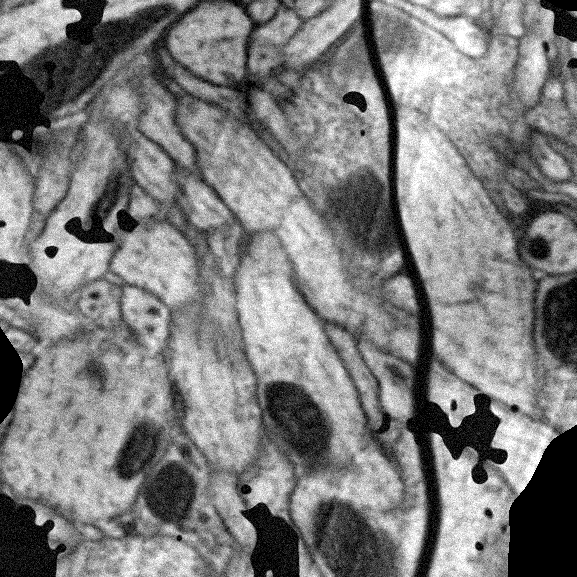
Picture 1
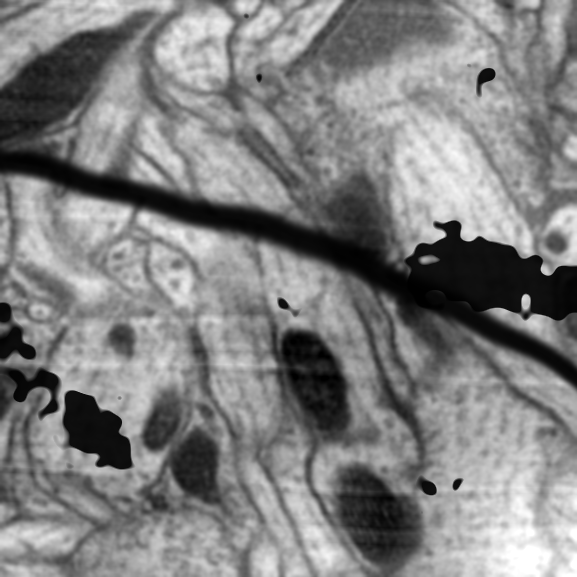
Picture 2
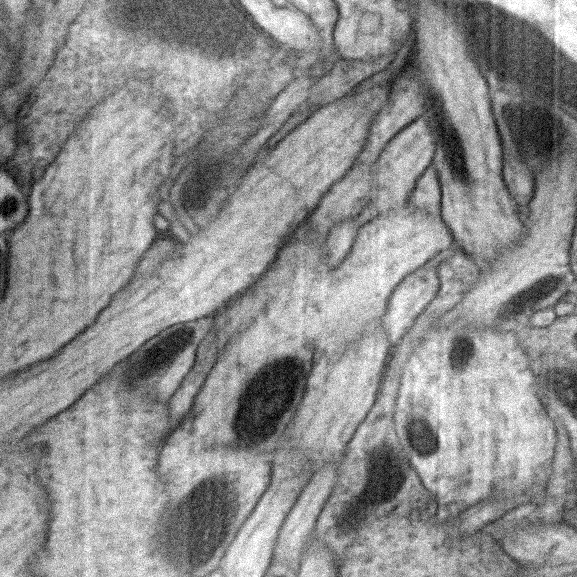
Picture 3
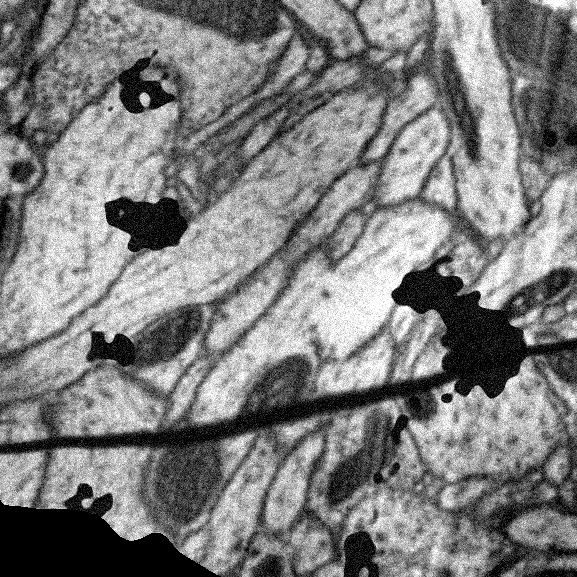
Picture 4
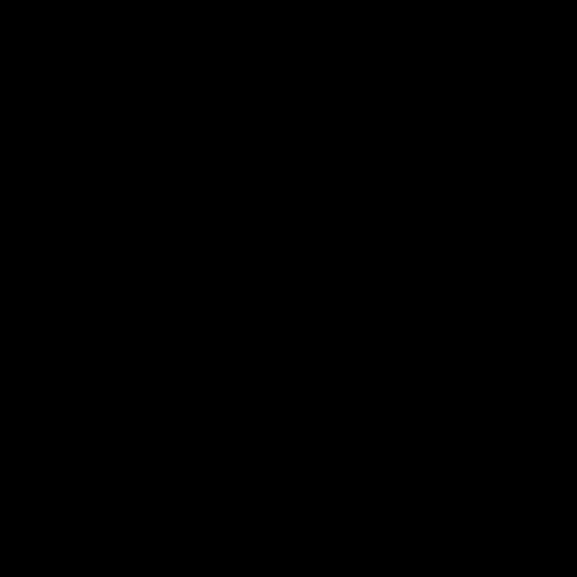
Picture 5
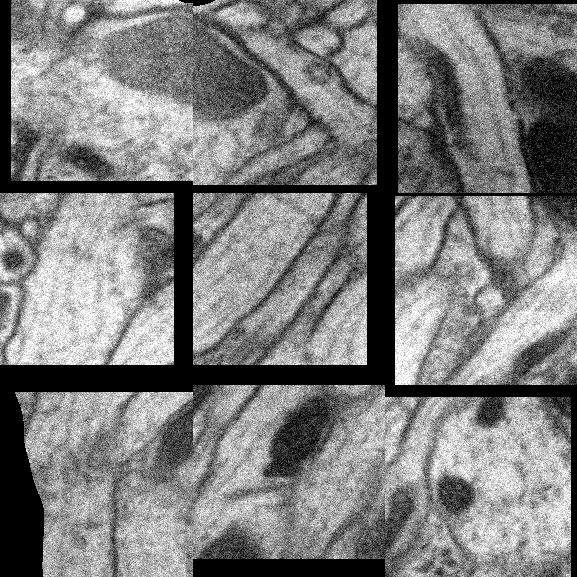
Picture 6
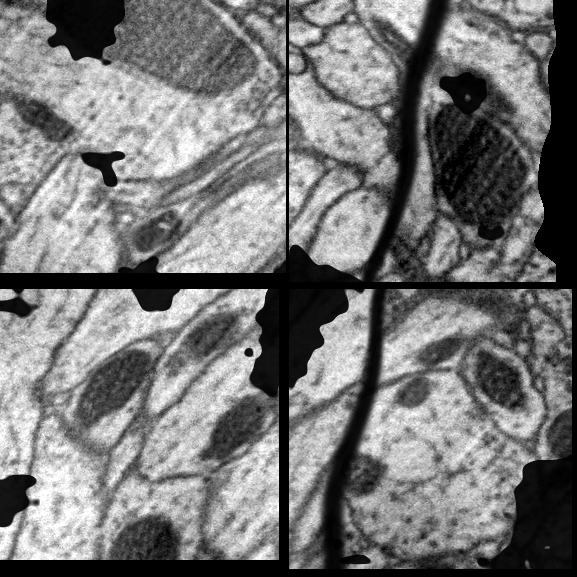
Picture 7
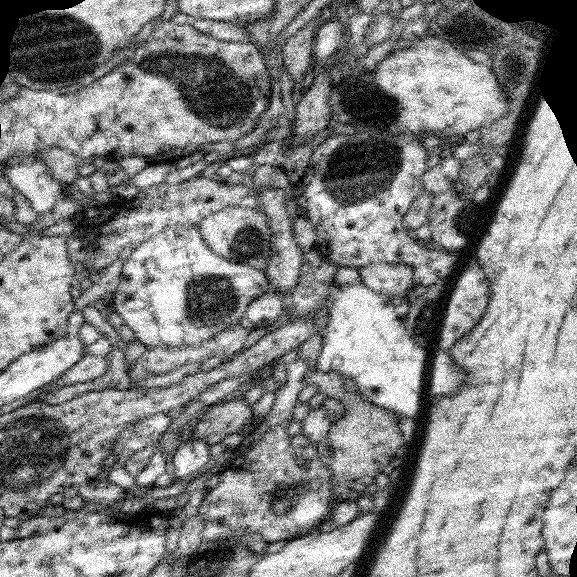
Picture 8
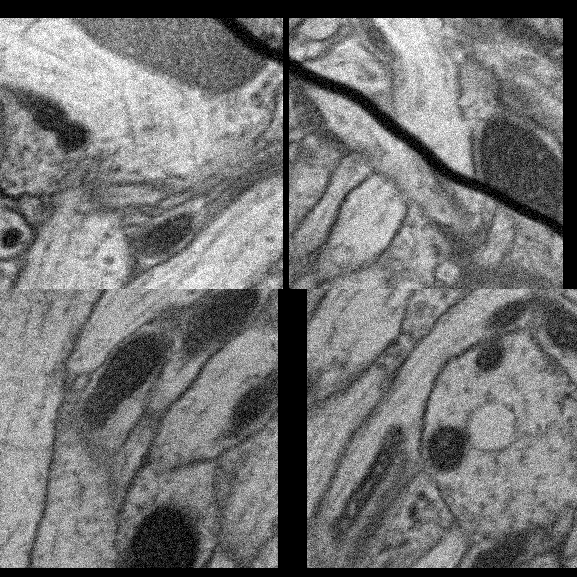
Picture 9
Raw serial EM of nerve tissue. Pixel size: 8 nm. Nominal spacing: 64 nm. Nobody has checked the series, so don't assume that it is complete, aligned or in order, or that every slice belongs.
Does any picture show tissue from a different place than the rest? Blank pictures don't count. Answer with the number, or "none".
8

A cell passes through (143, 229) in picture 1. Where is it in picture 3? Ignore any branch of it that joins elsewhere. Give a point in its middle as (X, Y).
(392, 247)

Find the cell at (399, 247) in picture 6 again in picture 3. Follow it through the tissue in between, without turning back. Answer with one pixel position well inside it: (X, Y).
(409, 156)

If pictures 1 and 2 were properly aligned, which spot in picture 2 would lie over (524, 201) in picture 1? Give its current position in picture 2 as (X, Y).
(542, 192)

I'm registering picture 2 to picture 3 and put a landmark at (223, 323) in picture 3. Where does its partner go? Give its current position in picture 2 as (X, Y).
(366, 294)

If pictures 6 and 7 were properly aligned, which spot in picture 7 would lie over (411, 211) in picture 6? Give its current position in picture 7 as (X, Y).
(357, 198)

